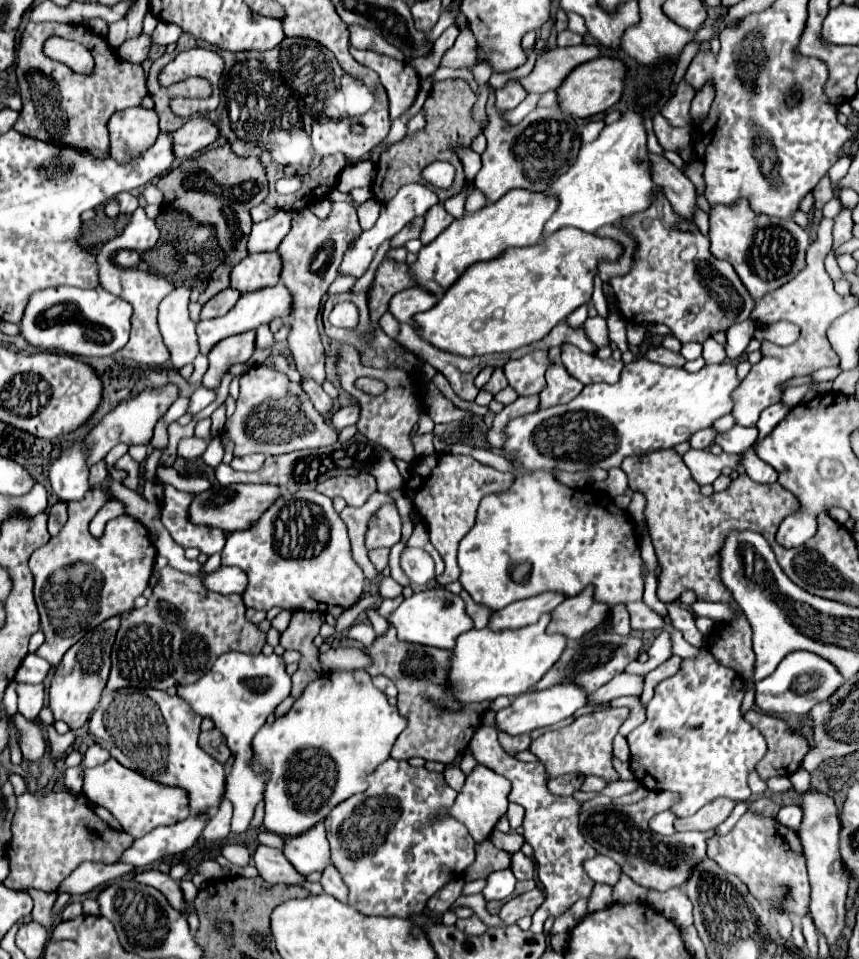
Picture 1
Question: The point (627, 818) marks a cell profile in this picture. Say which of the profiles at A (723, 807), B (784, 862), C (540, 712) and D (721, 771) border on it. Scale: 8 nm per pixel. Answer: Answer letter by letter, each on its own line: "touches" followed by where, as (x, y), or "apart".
A: touches (694, 830)
B: touches (706, 843)
C: apart
D: touches (666, 792)

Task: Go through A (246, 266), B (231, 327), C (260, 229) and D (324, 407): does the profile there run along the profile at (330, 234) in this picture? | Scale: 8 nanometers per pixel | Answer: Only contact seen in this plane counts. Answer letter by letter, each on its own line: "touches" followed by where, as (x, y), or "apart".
A: touches (282, 263)
B: touches (291, 295)
C: touches (287, 232)
D: touches (313, 381)

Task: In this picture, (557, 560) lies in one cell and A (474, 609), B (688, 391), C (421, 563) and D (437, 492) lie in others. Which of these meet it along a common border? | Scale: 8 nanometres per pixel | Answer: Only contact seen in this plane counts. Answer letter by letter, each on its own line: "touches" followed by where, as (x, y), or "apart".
A: touches (476, 601)
B: touches (540, 469)
C: apart
D: touches (481, 500)

